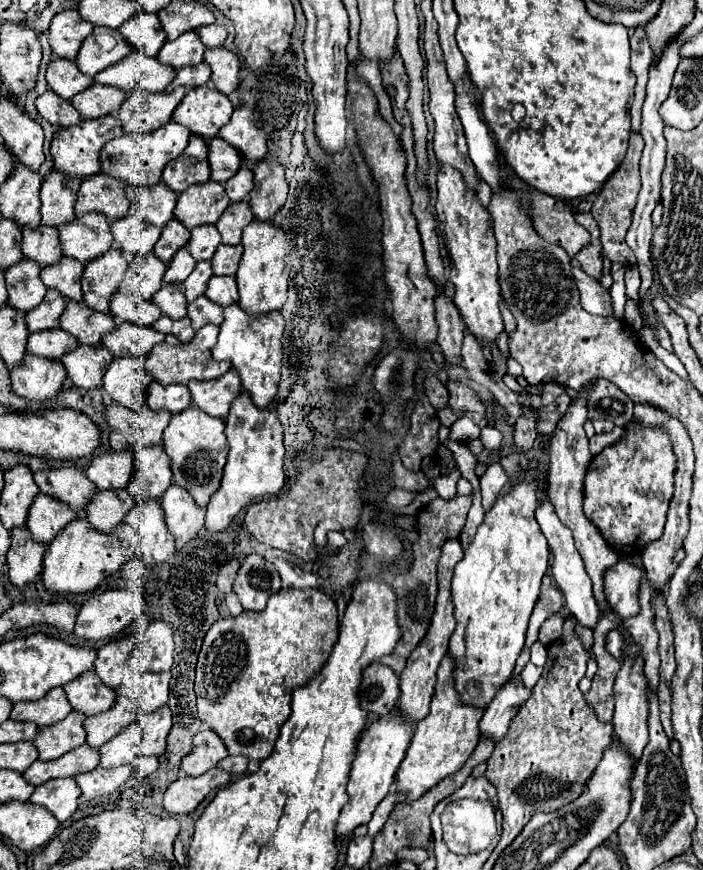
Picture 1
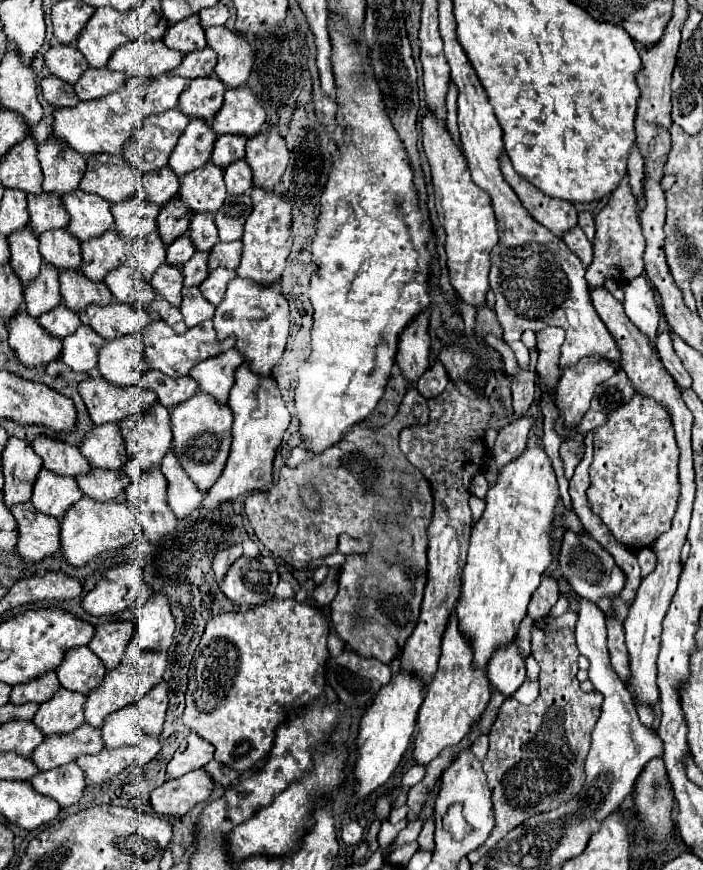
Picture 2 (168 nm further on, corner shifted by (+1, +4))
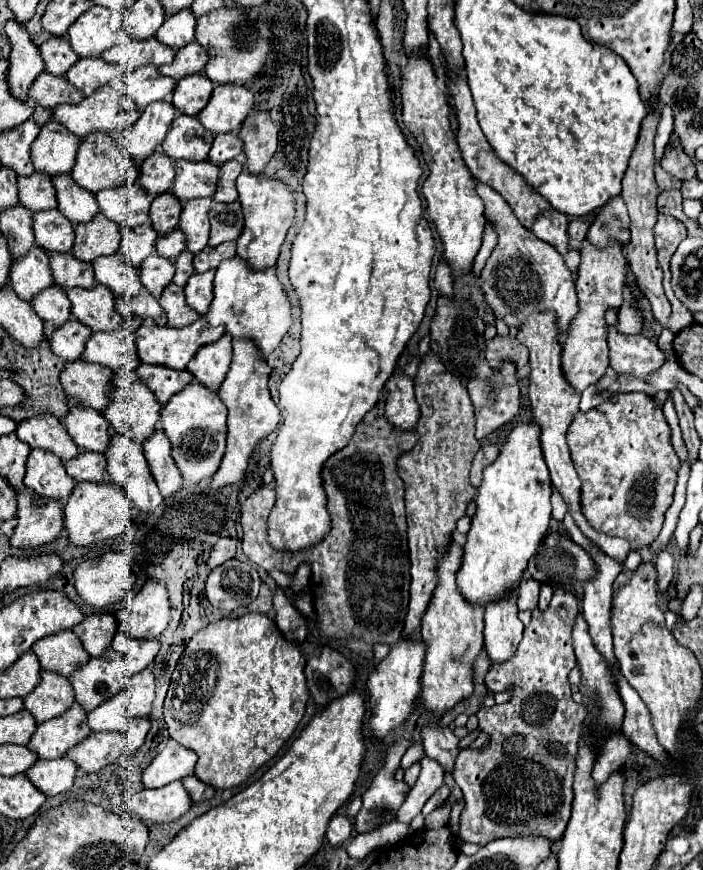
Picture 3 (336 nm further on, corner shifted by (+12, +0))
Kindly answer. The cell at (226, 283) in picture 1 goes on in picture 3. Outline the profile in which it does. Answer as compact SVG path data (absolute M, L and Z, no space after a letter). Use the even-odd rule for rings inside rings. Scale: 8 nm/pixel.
M215 270L193 274L185 286L187 304L195 308L199 314L205 314L209 310L209 304L213 298L213 276L215 276Z

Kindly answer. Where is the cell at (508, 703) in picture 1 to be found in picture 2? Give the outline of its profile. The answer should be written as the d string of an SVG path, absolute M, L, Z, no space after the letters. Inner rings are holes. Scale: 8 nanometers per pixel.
M510 644L510 648L502 648L502 652L498 652L494 660L490 660L486 676L490 680L492 690L504 696L512 696L522 686L526 678L526 668L516 644Z

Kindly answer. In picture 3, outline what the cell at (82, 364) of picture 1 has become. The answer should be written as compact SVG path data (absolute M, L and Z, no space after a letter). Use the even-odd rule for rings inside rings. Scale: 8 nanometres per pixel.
M69 318L63 326L55 328L51 336L51 350L53 354L61 356L67 362L77 360L81 358L89 336L91 336L91 328L87 328L85 324L81 324L75 318Z

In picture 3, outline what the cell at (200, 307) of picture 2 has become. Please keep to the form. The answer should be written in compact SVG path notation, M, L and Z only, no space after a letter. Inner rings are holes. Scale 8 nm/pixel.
M169 284L163 290L163 294L159 298L159 304L167 314L167 320L169 320L171 328L181 328L181 326L191 324L199 318L199 314L185 302L183 288L177 286L177 284Z

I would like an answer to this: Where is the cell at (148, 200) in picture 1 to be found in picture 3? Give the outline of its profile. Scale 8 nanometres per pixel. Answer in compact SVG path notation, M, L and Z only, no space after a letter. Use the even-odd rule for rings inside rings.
M155 150L151 156L145 158L139 172L139 184L149 192L151 198L167 192L173 184L175 168L173 160L165 156L165 152Z

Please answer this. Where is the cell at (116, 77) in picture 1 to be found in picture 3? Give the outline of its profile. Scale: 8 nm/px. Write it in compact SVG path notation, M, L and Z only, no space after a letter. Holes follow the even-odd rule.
M151 36L147 40L131 40L129 44L113 46L105 50L101 58L105 62L119 64L125 70L135 70L145 64L153 64L159 68L163 64L169 64L175 58L175 50L167 48L165 44L159 44L159 40Z

